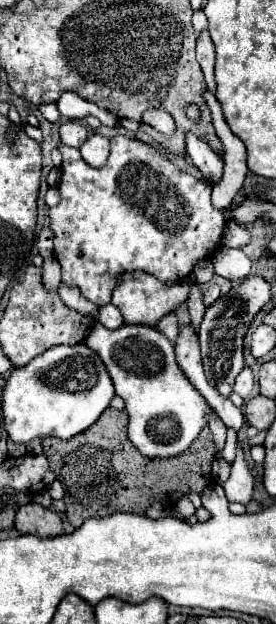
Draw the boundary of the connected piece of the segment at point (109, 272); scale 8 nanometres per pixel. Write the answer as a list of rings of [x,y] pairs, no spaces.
[[[115,135],[111,139],[107,165],[101,169],[91,169],[83,161],[79,149],[59,143],[59,151],[63,155],[61,181],[57,187],[61,201],[49,209],[49,229],[55,235],[53,255],[61,263],[61,281],[67,287],[77,287],[81,295],[97,307],[111,301],[117,277],[123,273],[145,271],[159,281],[175,283],[185,279],[199,261],[209,255],[213,257],[215,249],[221,245],[227,219],[223,217],[223,211],[211,203],[213,185],[177,169],[155,145],[137,137]]]

